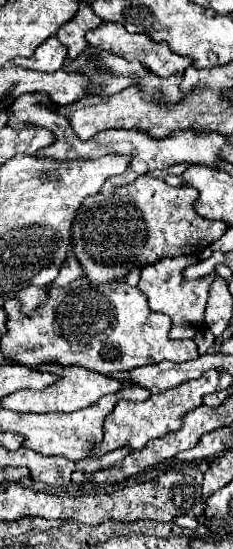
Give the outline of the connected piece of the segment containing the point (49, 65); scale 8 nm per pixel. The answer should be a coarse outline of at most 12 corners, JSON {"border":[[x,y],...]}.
{"border":[[49,37],[37,47],[37,59],[41,71],[53,73],[63,67],[67,47],[57,37]]}

